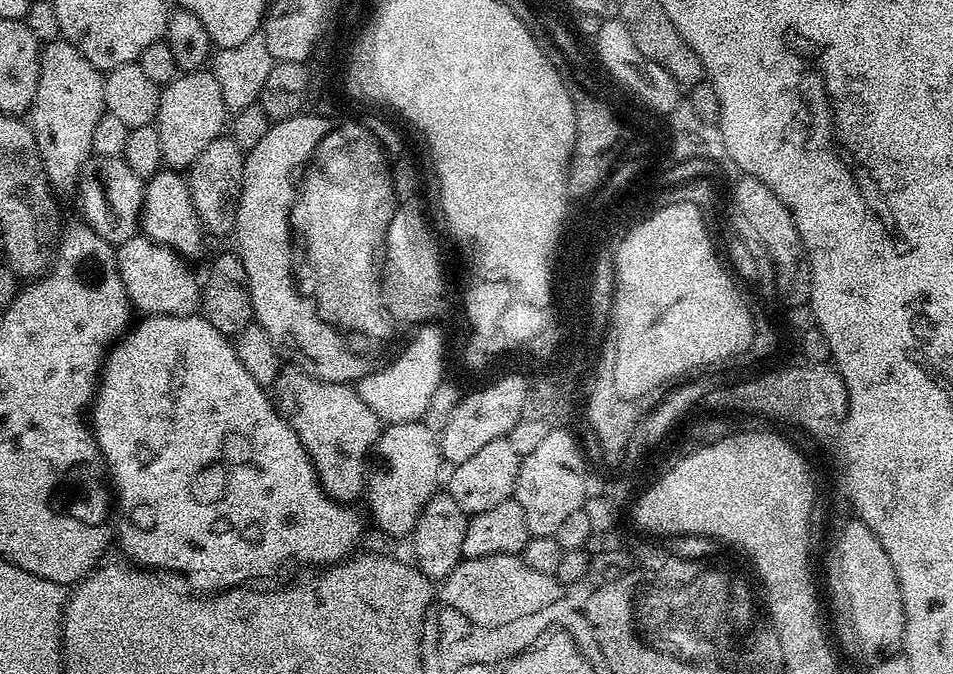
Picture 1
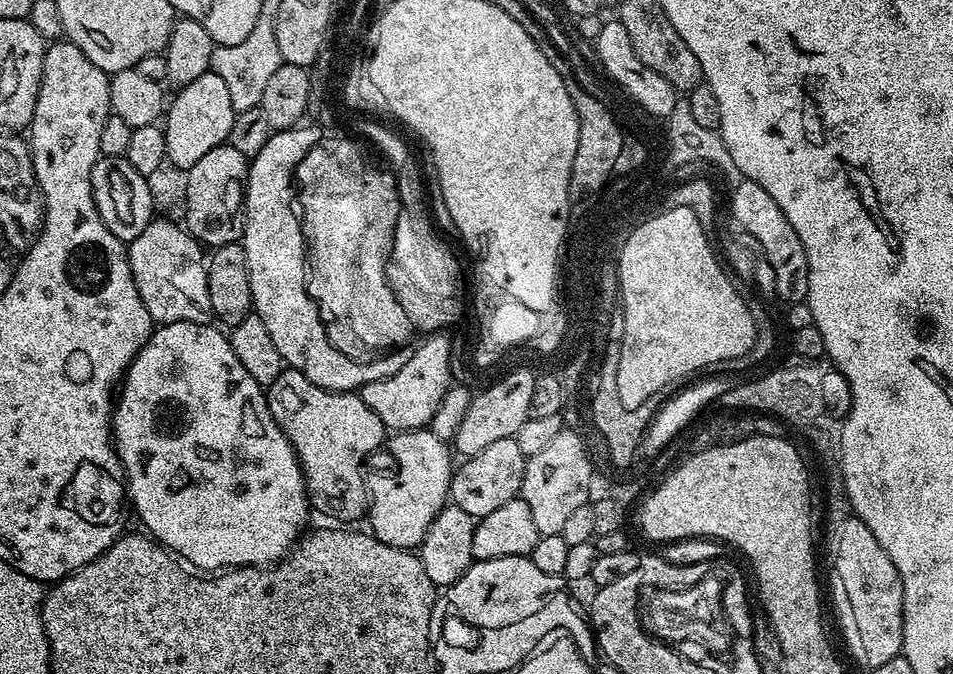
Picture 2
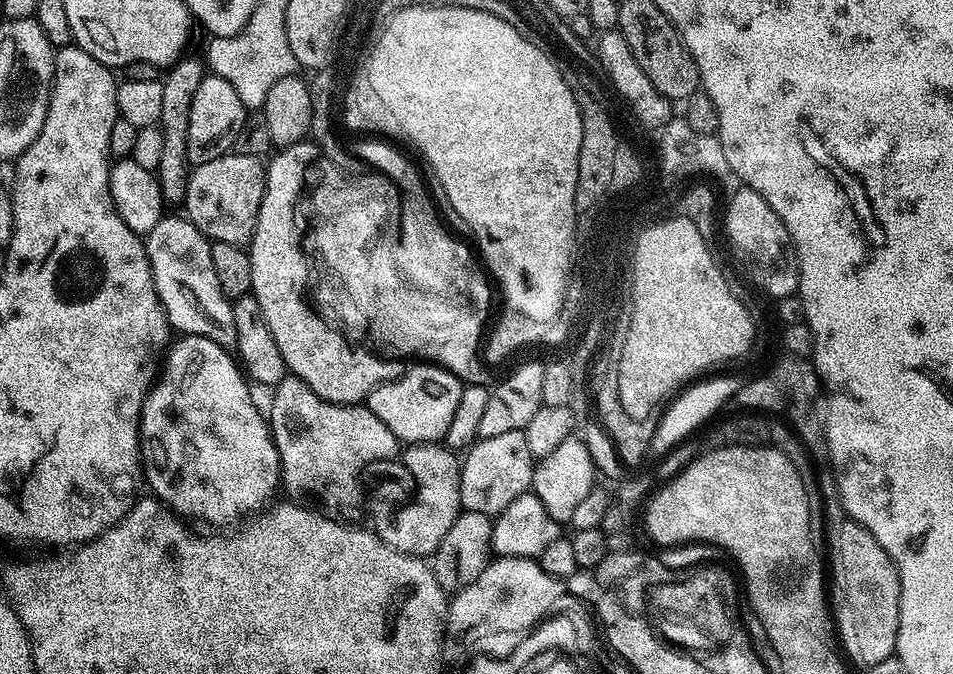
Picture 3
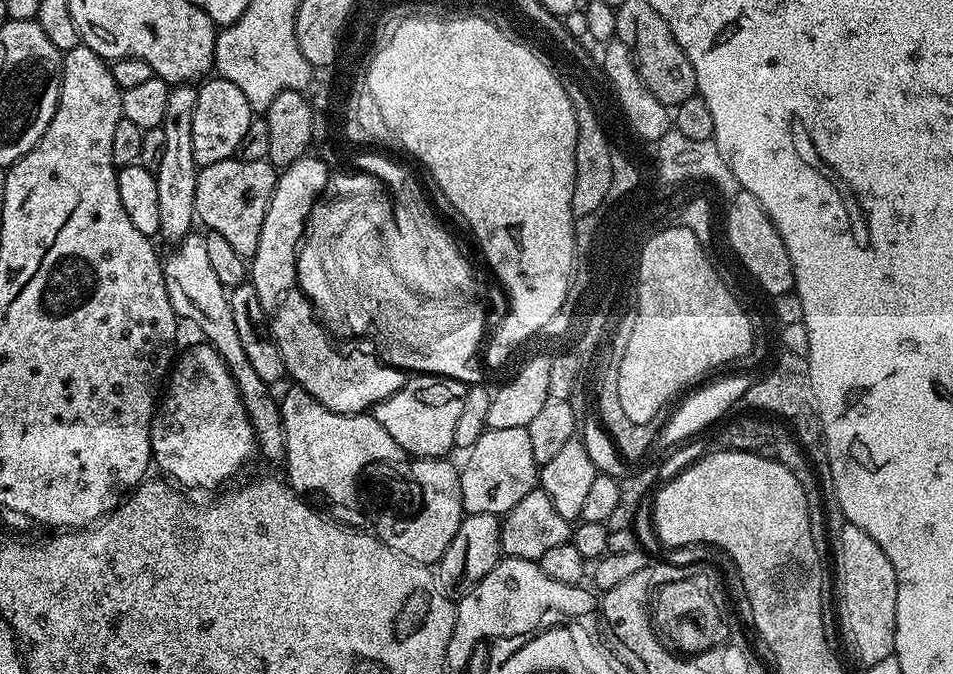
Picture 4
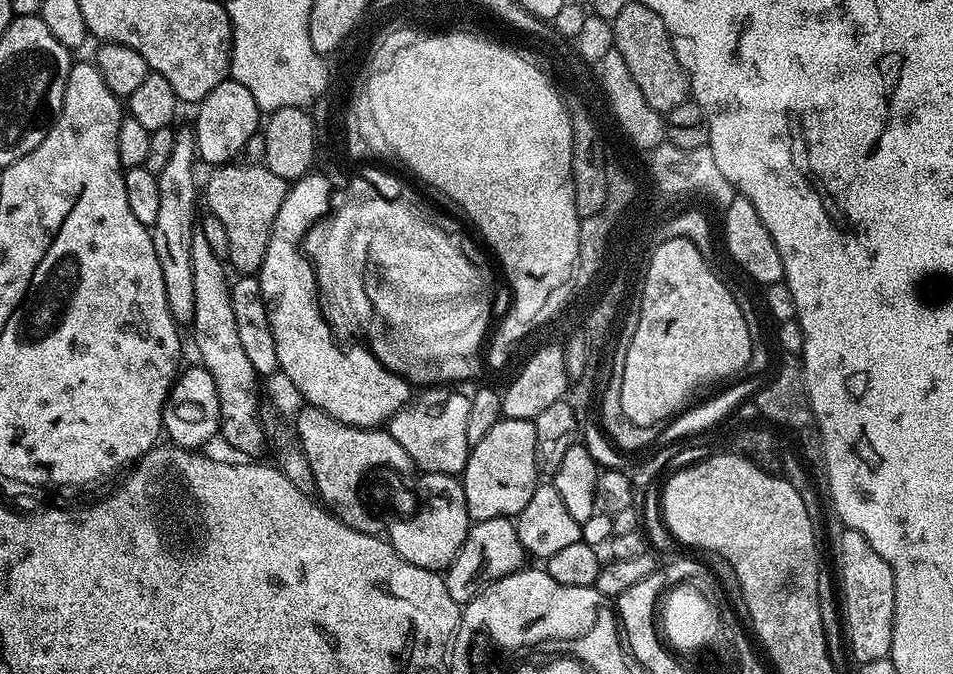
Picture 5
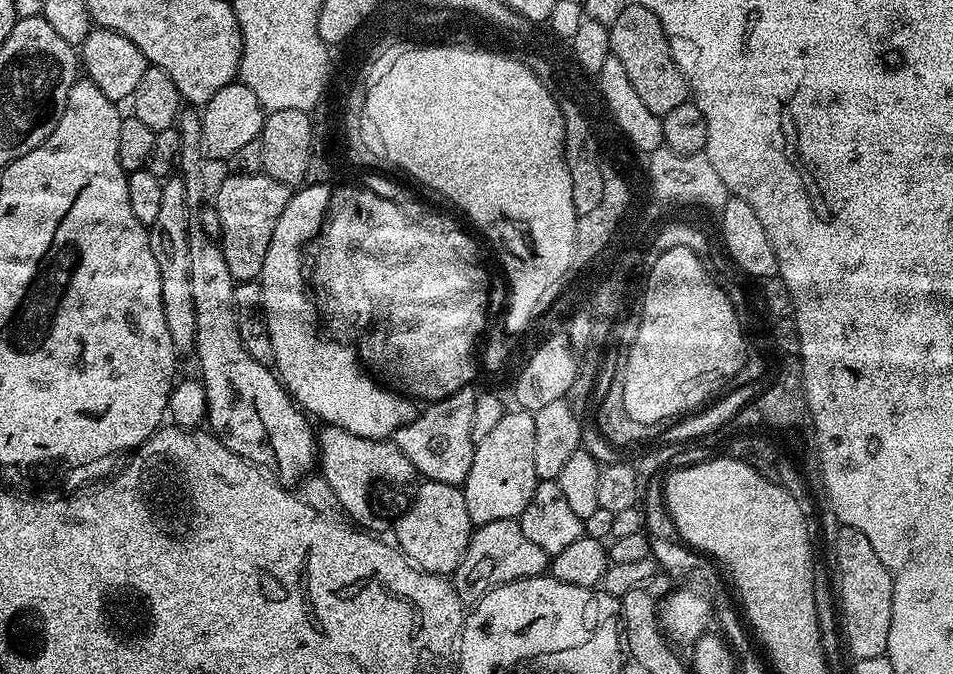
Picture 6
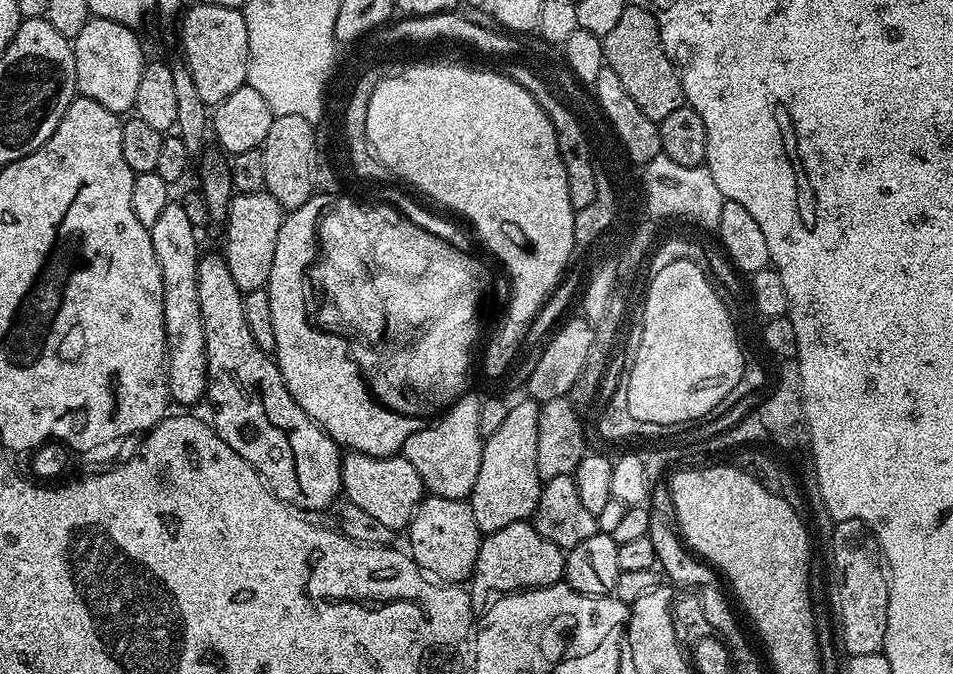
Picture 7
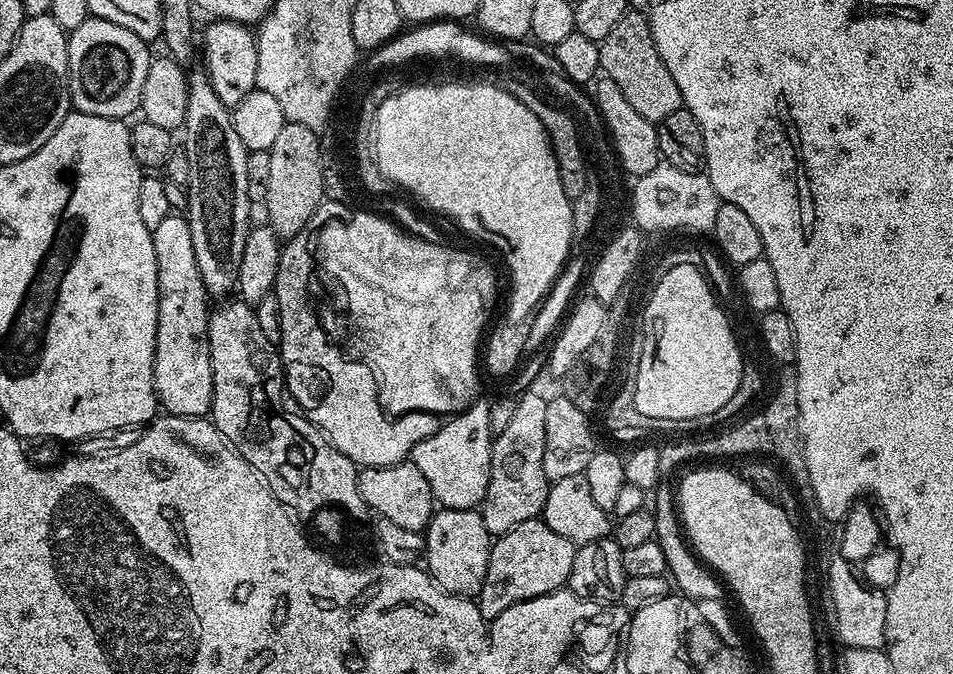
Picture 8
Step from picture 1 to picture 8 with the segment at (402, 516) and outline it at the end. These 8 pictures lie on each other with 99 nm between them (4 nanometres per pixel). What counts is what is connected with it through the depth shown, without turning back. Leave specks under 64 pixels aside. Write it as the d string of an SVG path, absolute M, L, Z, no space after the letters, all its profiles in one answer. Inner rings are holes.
M440 508L433 511L432 520L424 532L422 560L428 575L438 587L445 592L453 592L455 596L472 598L479 594L484 585L493 543L494 537L486 530L486 522L479 511Z

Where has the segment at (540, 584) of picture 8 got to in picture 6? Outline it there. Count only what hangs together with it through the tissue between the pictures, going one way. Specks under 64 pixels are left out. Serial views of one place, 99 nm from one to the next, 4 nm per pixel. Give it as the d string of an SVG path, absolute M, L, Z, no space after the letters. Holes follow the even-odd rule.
M519 519L502 522L486 522L473 531L466 546L466 554L454 573L458 598L466 606L475 605L489 590L490 586L508 584L531 576L543 576L549 571L550 557L546 550L539 548L526 534L522 534Z

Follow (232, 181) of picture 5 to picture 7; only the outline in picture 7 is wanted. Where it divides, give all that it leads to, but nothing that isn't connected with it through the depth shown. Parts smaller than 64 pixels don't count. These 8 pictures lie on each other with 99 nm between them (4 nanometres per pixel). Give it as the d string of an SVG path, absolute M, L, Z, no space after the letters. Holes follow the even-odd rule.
M266 190L250 194L236 194L226 213L228 229L224 232L222 255L241 294L256 291L267 285L270 266L274 263L274 250L278 243L278 230L282 226L286 209Z

